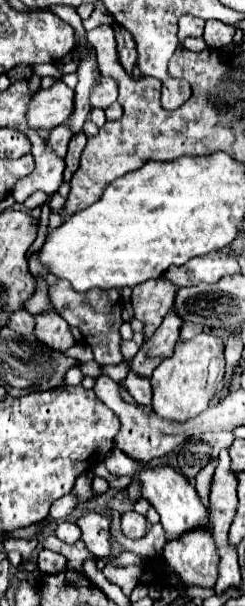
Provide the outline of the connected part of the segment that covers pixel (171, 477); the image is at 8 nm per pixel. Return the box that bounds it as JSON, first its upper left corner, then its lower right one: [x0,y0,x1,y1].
[105,447,207,539]

